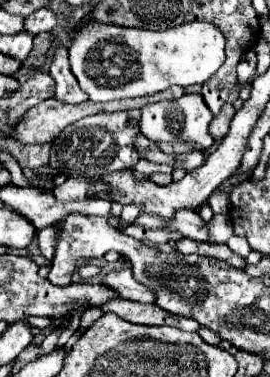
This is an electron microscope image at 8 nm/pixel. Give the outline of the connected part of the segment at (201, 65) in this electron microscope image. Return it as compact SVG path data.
M192 21L164 31L126 29L116 25L84 23L72 33L70 71L90 101L144 97L172 85L188 87L210 79L224 63L224 37L208 21Z

